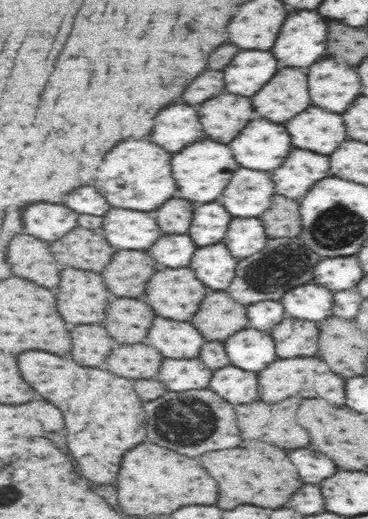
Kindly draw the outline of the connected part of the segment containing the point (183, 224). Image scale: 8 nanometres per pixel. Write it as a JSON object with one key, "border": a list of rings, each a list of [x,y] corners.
{"border":[[[182,197],[170,198],[153,212],[164,234],[187,234],[194,214],[194,203]]]}

